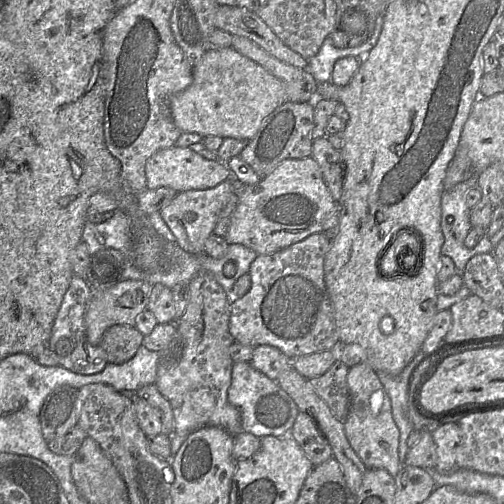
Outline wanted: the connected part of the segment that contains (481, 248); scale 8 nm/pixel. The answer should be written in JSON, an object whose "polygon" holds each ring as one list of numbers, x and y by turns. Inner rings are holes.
{"polygon":[[476,175,450,190,445,190,441,200,441,229,444,235,441,254,454,261,457,273,464,272,473,256,493,252,494,248,487,235,474,248,465,245,465,239,472,228,471,209,467,206,466,195,470,188,476,186]]}

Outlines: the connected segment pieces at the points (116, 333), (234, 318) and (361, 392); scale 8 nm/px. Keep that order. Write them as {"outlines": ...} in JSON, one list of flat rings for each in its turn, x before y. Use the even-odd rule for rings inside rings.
{"outlines":[[[117,324,106,329,98,345,105,351,108,363,123,364,135,355,143,337,134,326]],[[320,232,275,253,257,255,248,272,251,288,244,296,231,303,229,330,235,342,251,347,269,345,279,349,290,359,296,359,331,350,340,341,324,275,325,256,331,244,332,240]],[[366,362,349,368,347,384,350,394,350,411,344,421,345,435,367,469,384,469,396,477,402,465,399,458,399,429,392,417,390,398,378,373]]]}

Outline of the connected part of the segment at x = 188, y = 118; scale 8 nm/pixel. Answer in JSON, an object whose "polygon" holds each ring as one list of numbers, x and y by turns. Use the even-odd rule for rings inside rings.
{"polygon":[[233,47,206,51,192,68,192,83,171,99,172,118,183,133,251,140,262,122,287,102,285,85]]}

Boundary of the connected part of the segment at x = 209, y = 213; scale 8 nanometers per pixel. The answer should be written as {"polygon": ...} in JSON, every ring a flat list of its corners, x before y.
{"polygon":[[230,178,210,189,180,192,159,213,175,237,176,243,184,251,193,255,205,254,205,241,214,234,213,230,218,217,232,193]]}

